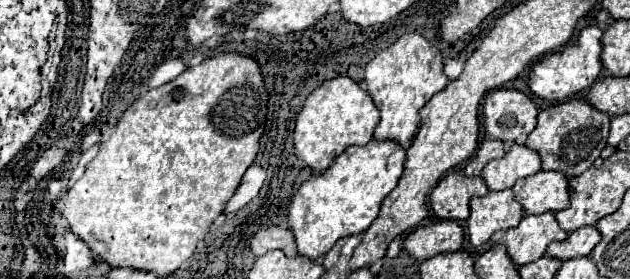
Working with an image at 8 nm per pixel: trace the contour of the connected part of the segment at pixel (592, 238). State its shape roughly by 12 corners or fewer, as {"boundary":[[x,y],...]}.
{"boundary":[[581,227],[565,241],[549,243],[547,255],[567,261],[585,257],[599,243],[595,227]]}

